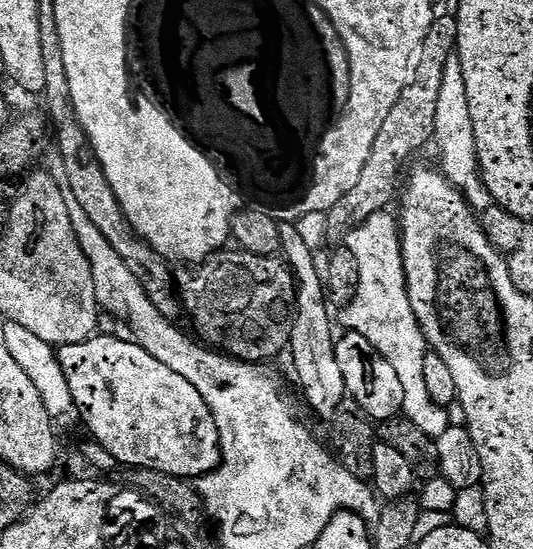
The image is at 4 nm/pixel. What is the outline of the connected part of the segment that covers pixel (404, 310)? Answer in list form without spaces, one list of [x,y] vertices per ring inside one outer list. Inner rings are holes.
[[[385,210],[374,214],[347,233],[346,247],[358,258],[361,282],[353,304],[343,309],[343,327],[347,331],[362,334],[362,338],[370,341],[370,346],[374,346],[374,350],[378,350],[378,354],[382,354],[382,358],[394,366],[404,391],[403,415],[408,416],[410,422],[414,422],[414,426],[424,433],[437,438],[449,428],[450,412],[436,404],[434,398],[430,398],[430,390],[426,390],[422,366],[426,362],[430,345],[411,305],[400,245],[400,226],[397,217],[390,213]]]

